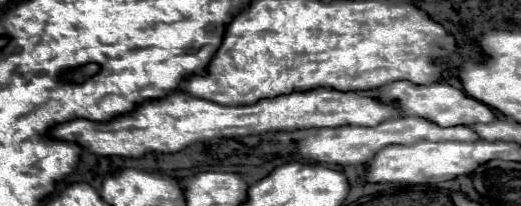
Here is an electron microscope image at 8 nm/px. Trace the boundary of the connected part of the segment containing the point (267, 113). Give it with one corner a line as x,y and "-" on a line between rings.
317,87
309,91
293,91
271,99
261,99
253,105
227,107
213,101
193,97
187,91
175,91
159,101
147,101
133,113
119,115
107,123
93,123
87,119
73,119
53,127
53,137
69,143
79,143
97,155
141,157
149,151
175,153
187,145
213,139
239,139
247,135
265,135
279,131
297,131
313,127
341,127
341,125
379,125
397,115
393,105
381,105
377,97
357,91
337,91

